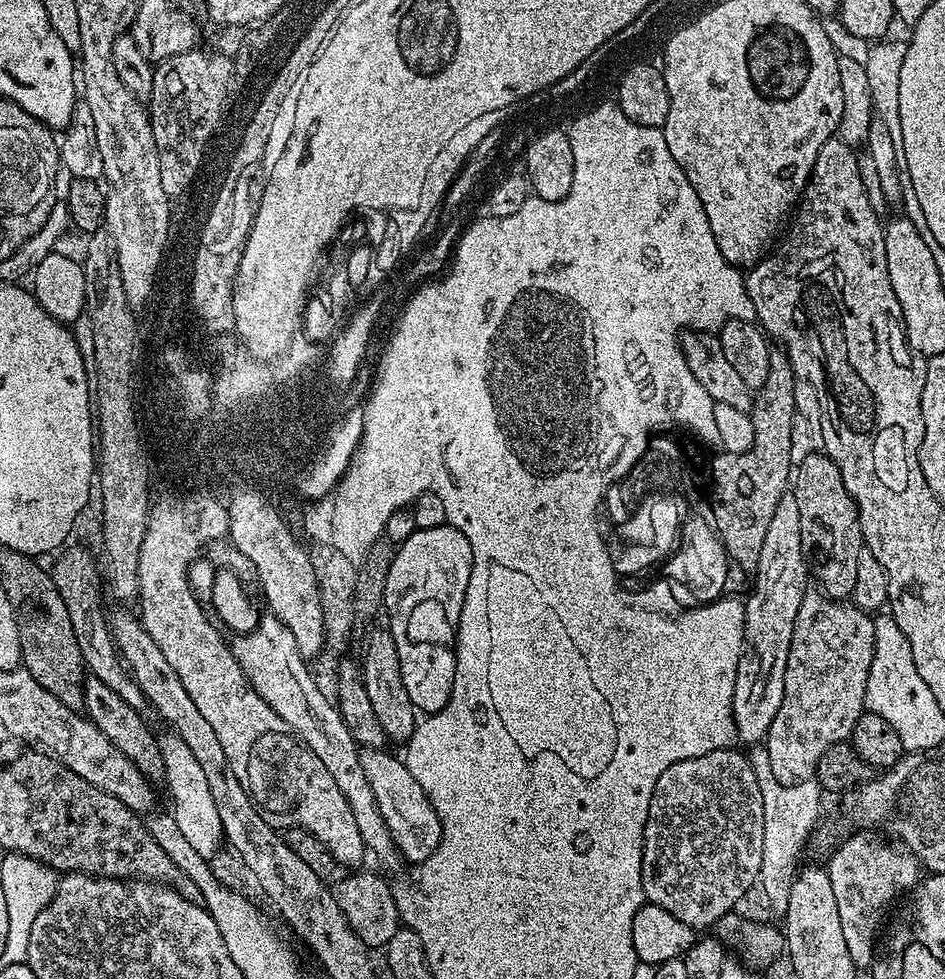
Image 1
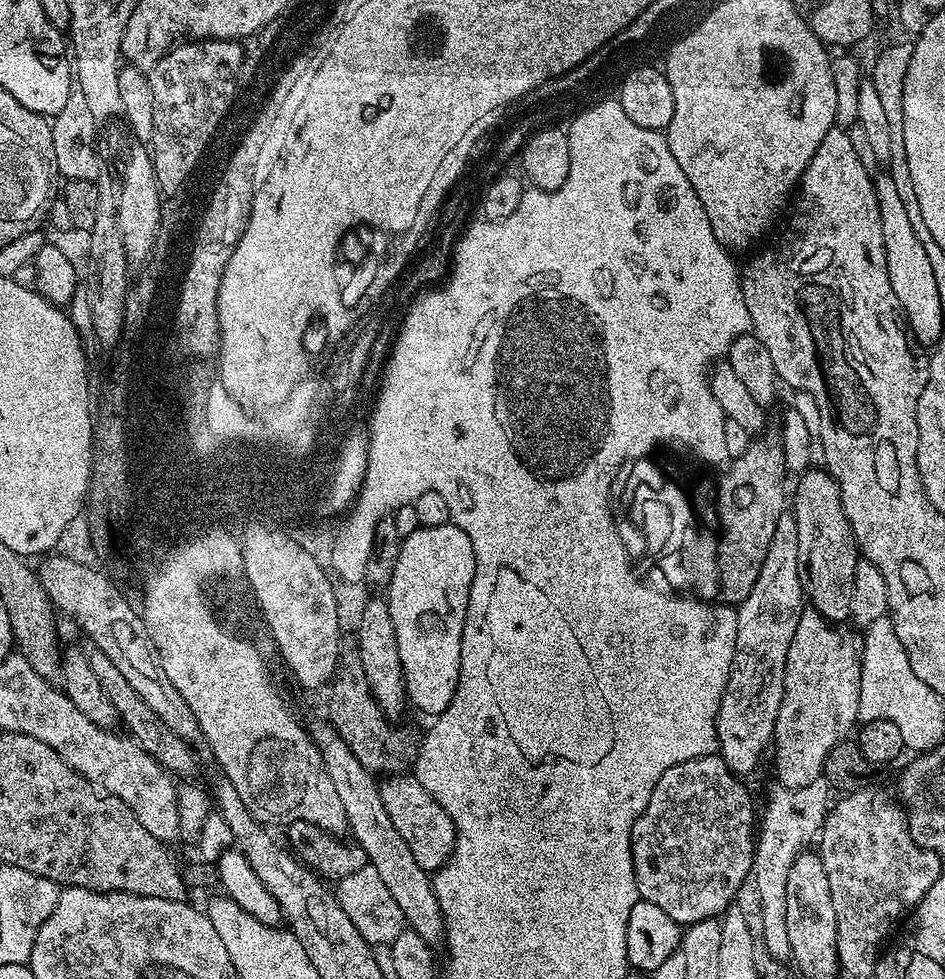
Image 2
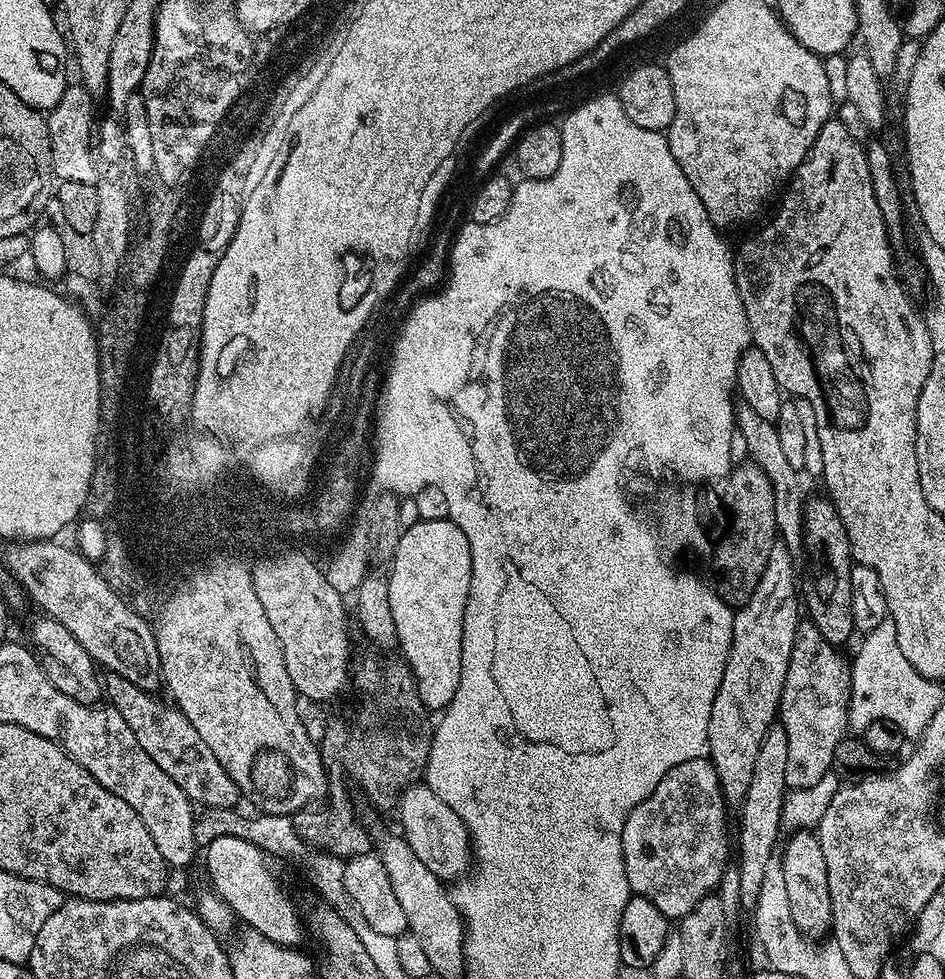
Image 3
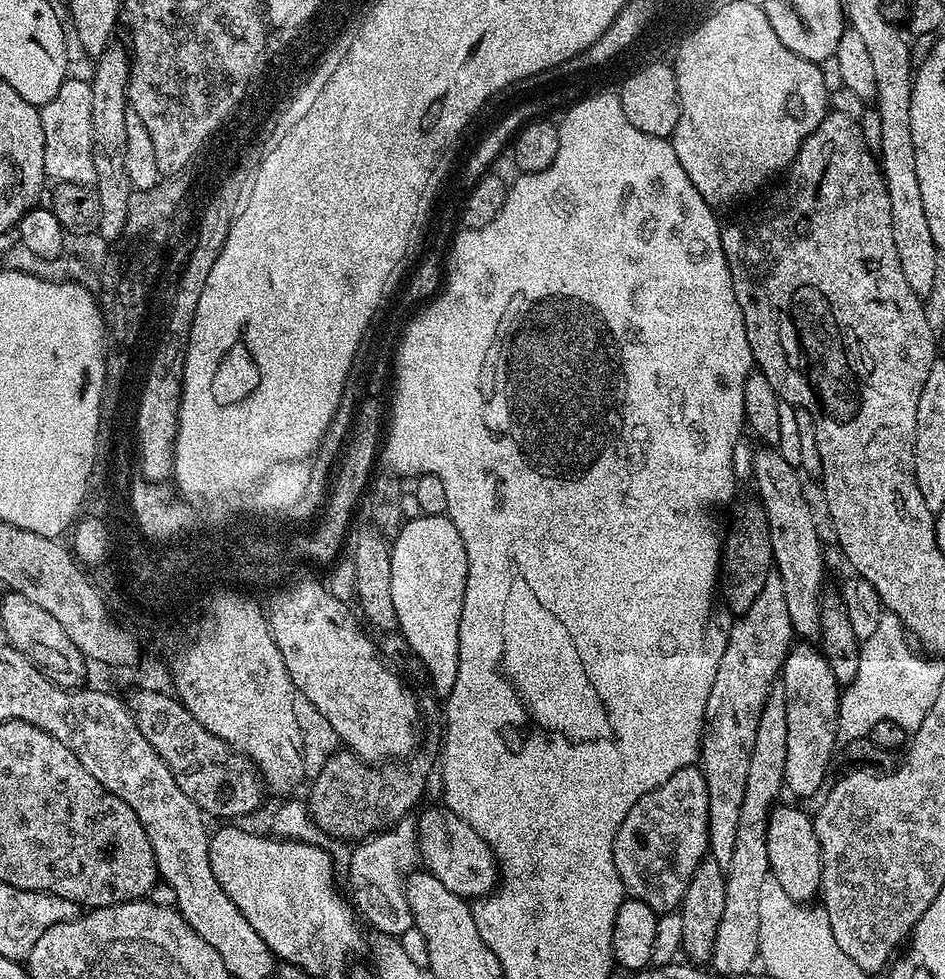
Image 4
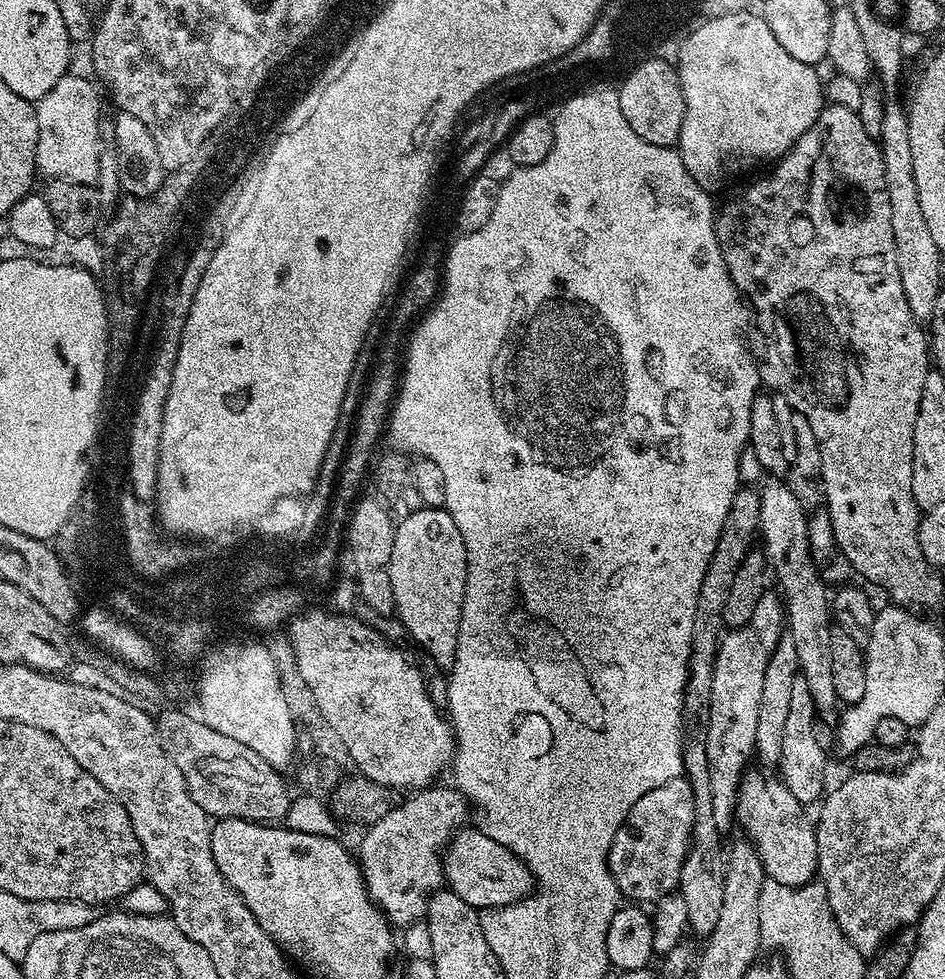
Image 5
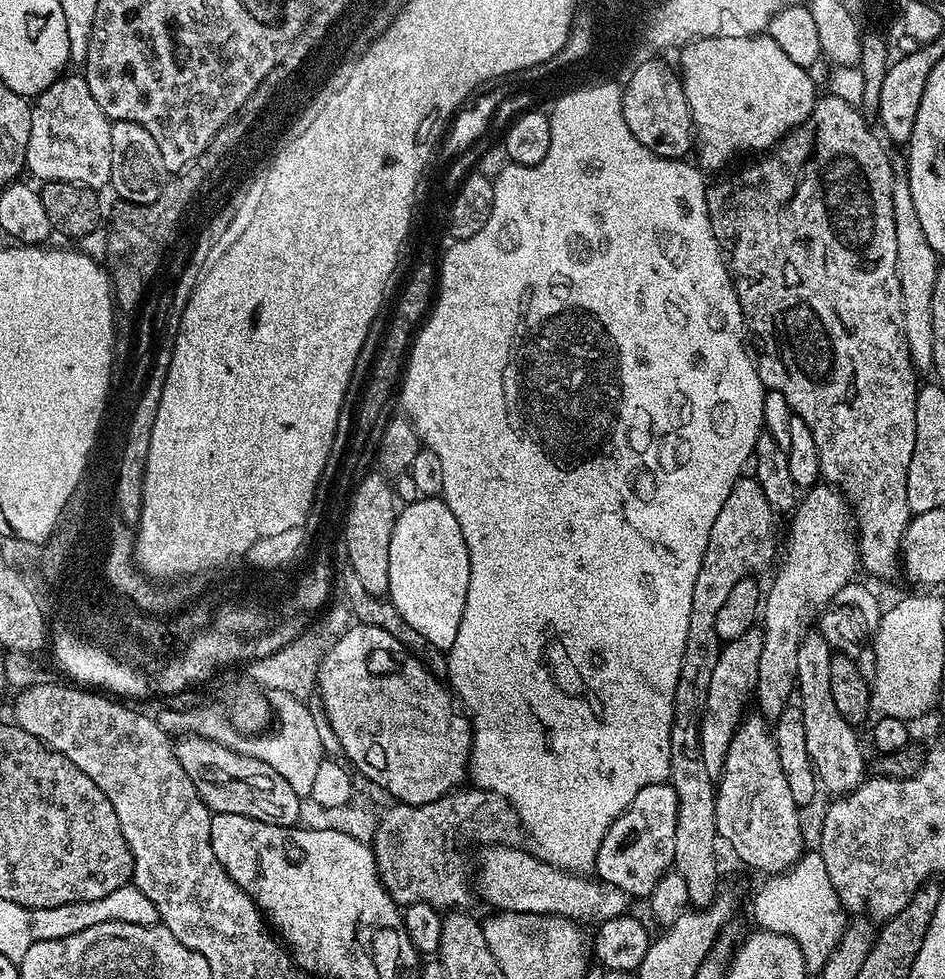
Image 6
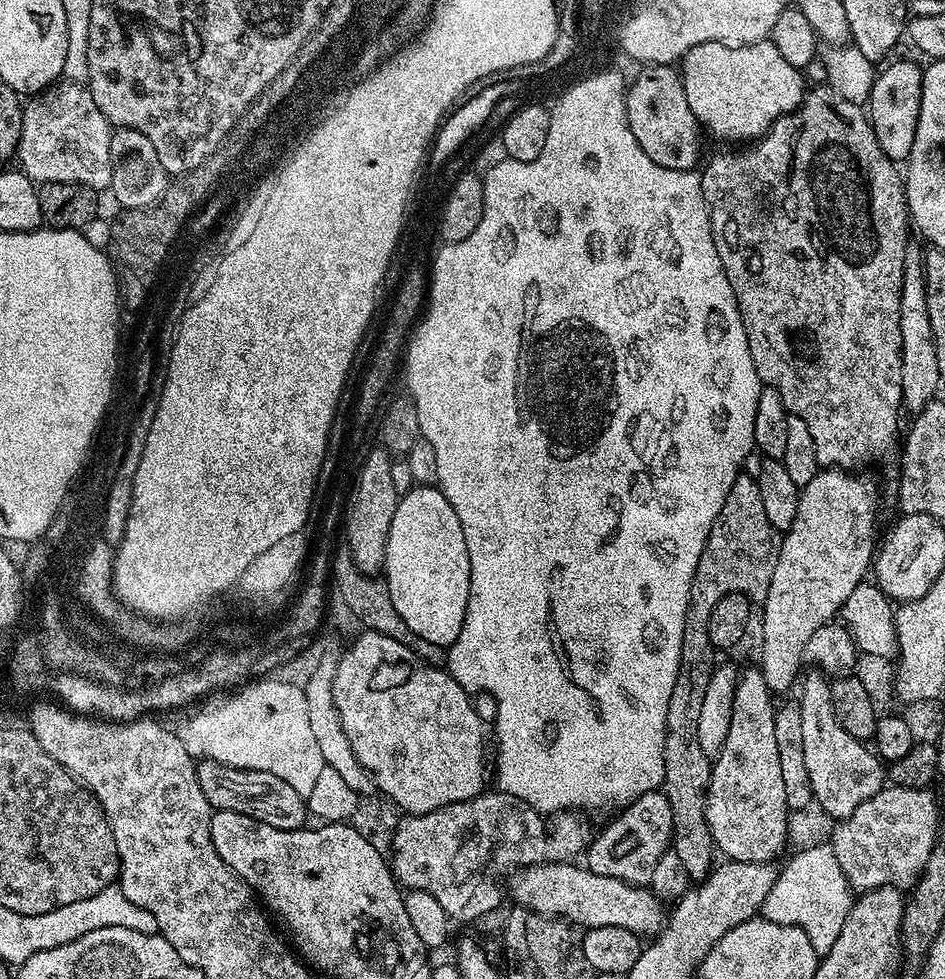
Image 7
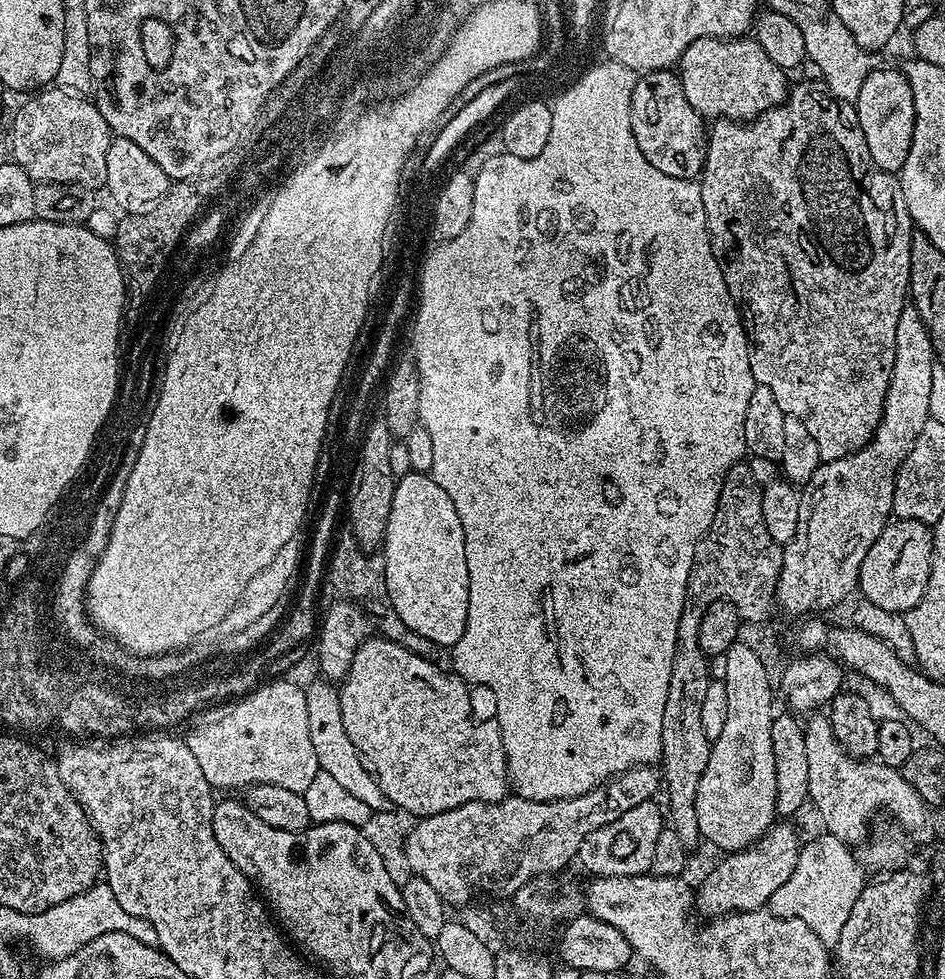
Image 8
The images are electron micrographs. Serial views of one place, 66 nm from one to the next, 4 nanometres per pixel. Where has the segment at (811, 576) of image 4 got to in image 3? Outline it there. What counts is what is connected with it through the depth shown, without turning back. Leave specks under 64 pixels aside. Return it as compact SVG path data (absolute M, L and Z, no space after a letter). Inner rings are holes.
M742 402L735 405L735 410L736 426L742 437L746 438L751 463L758 465L766 474L766 478L770 478L770 486L774 490L774 518L779 539L785 548L799 549L804 543L804 505L806 503L804 488L800 485L801 473L794 466L790 466L789 459L785 457L775 423L758 418L758 414L754 414L754 410L750 410L750 406Z

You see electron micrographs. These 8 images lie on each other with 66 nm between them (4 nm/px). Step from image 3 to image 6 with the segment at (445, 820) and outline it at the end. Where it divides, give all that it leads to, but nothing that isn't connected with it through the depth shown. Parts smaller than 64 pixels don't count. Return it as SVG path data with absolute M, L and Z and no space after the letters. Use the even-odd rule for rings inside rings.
M494 844L479 849L480 865L474 868L474 888L488 904L493 904L493 909L502 912L529 912L539 916L564 916L568 920L585 922L584 920L596 920L603 922L615 916L625 915L629 911L630 897L622 890L605 884L596 878L589 878L584 874L565 872L562 868L556 868L539 860L531 851L520 848L512 848L505 844Z

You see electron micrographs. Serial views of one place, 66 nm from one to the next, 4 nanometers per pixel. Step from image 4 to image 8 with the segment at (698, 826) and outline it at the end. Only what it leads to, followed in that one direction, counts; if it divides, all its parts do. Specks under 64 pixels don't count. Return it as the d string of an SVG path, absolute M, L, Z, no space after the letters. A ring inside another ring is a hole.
M647 800L642 802L642 806L634 806L634 810L626 810L622 818L610 822L610 826L602 826L602 830L594 830L582 842L578 850L576 860L586 871L589 877L598 876L642 876L650 869L651 859L654 858L654 846L657 845L658 836L662 834L666 827L665 817L662 815L662 808L656 802Z

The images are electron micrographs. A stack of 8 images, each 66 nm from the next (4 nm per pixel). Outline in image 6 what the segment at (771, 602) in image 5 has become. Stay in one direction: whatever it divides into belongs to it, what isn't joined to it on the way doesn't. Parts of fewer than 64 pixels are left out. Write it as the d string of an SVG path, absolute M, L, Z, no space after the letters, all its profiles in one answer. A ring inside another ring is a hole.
M759 627L752 628L742 638L727 641L721 647L718 666L714 666L714 674L710 674L710 694L704 707L704 721L700 723L700 745L702 758L706 762L706 770L710 770L713 778L724 771L724 759L728 754L737 728L746 715L748 700L753 699L758 682L758 660L762 658L764 642L763 631Z

